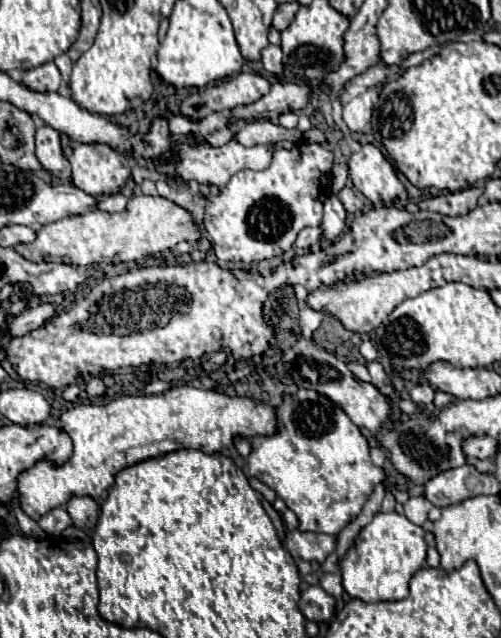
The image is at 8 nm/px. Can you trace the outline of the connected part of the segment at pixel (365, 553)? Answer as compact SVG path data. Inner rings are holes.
M389 512L375 514L375 518L359 532L355 544L341 560L343 588L351 598L363 602L403 600L409 594L409 580L427 562L427 542L421 526L407 520L407 516Z

